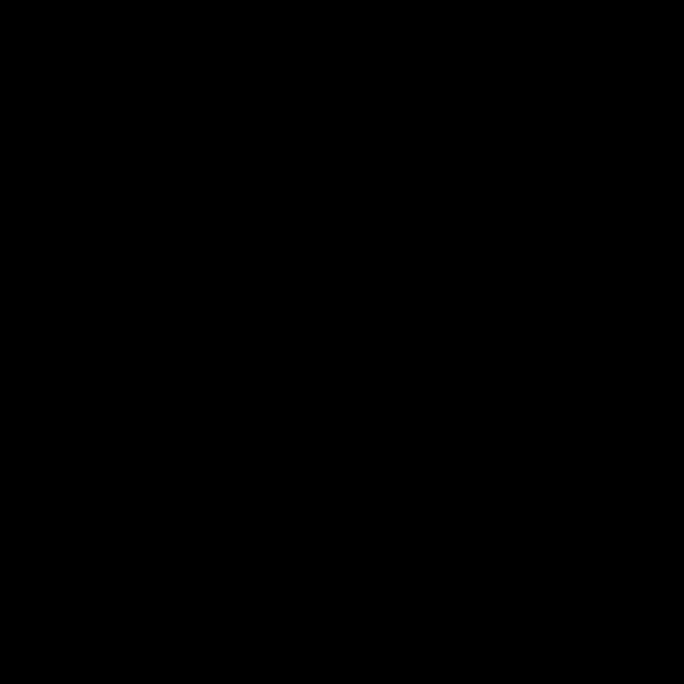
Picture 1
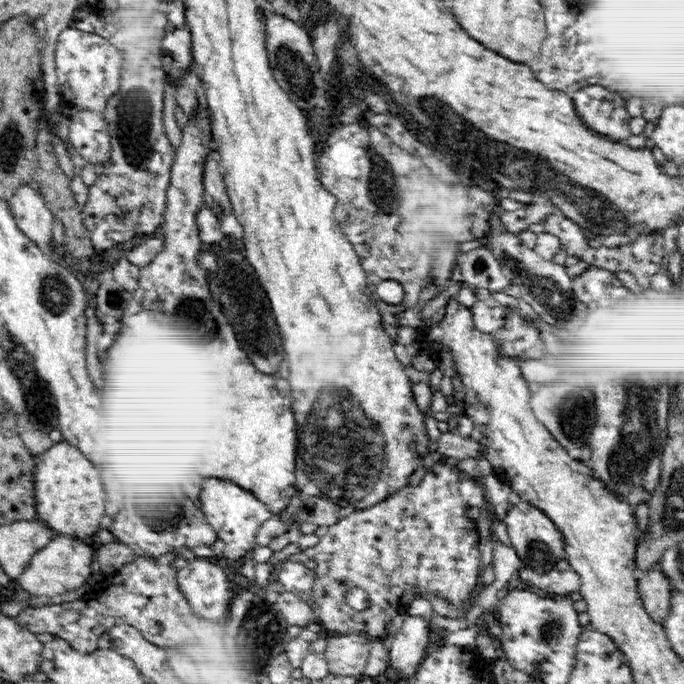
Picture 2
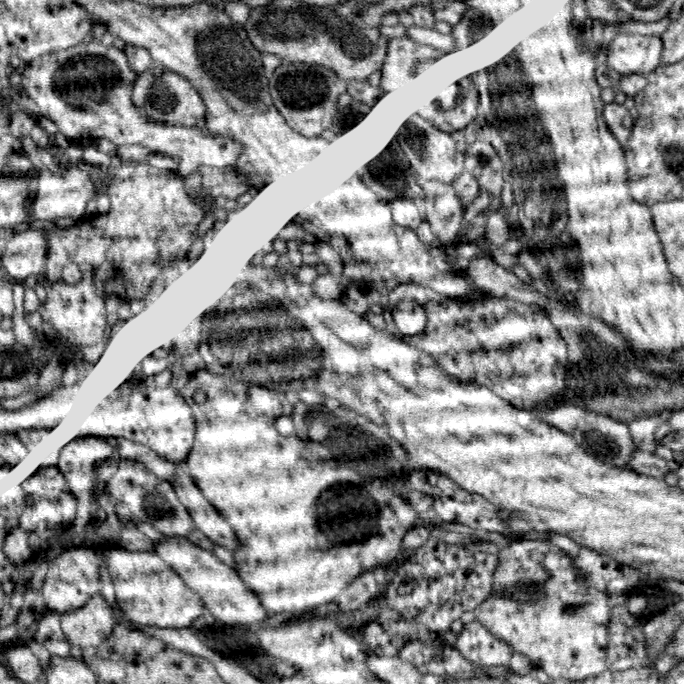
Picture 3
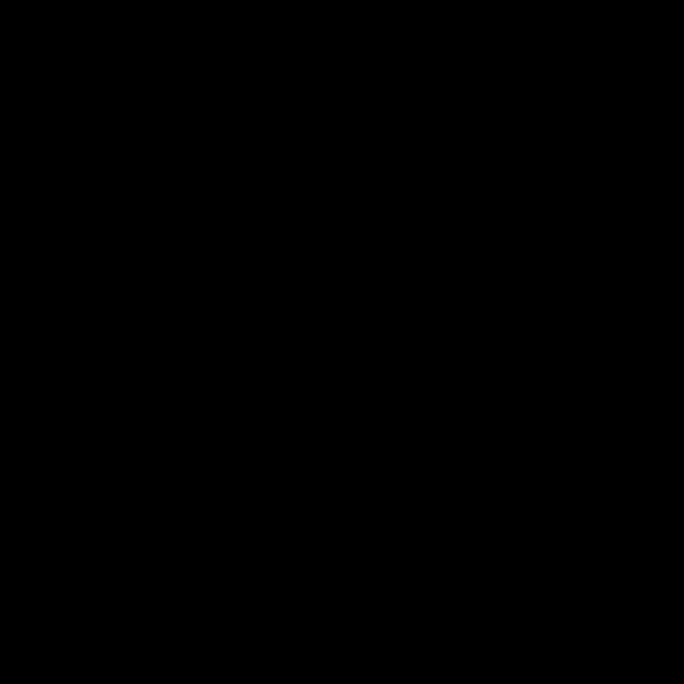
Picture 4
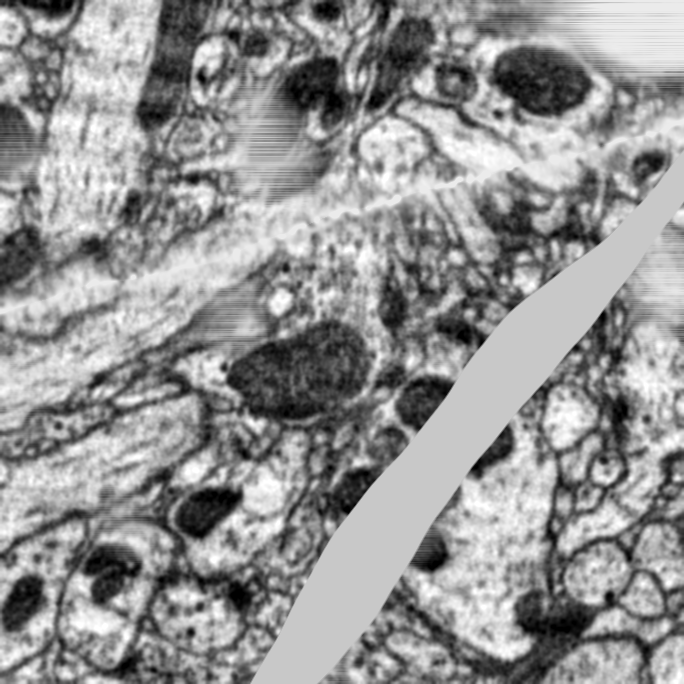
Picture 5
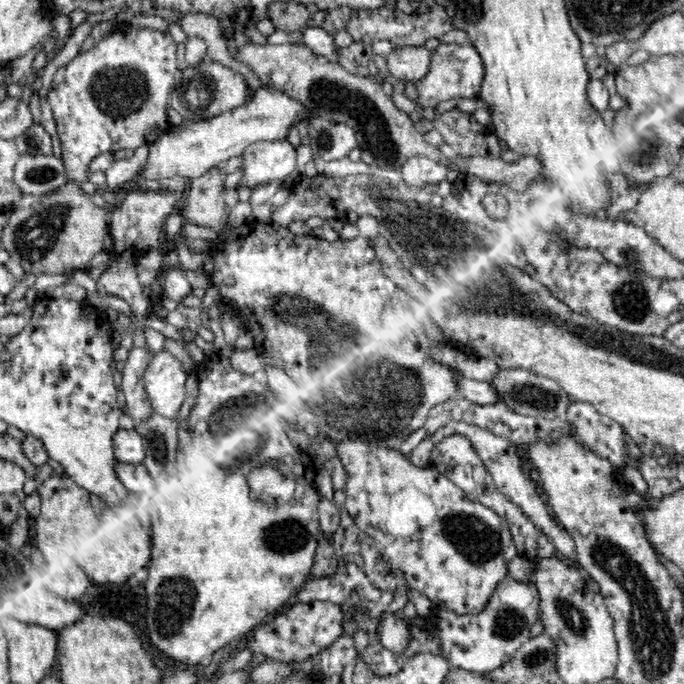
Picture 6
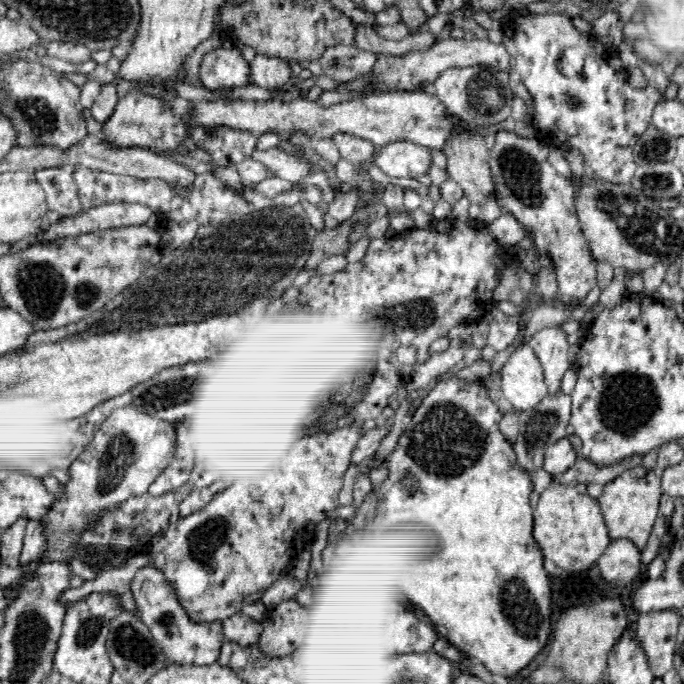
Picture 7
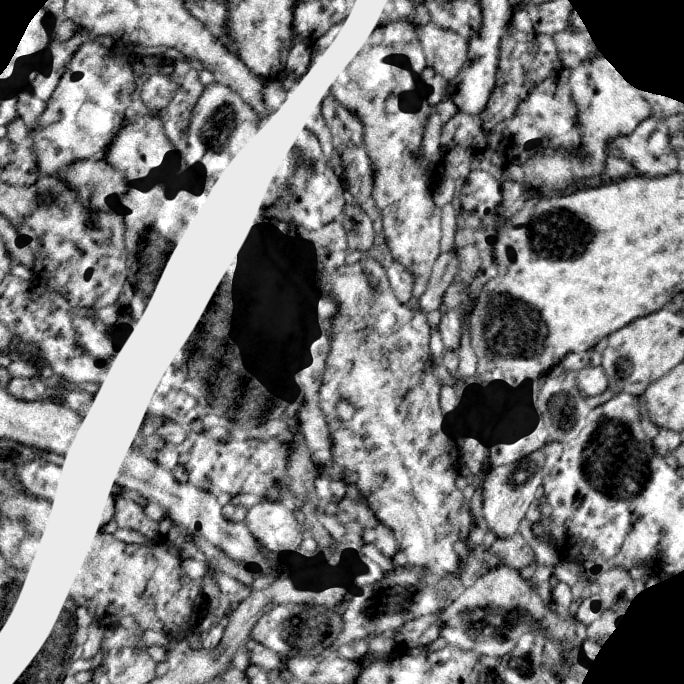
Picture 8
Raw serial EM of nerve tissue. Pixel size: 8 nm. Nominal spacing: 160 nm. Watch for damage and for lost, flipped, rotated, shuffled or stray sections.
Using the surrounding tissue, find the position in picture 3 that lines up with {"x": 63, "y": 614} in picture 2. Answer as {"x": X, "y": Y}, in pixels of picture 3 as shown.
{"x": 30, "y": 576}

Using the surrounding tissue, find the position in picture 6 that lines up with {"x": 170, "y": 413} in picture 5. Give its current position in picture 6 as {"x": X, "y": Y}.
{"x": 504, "y": 431}

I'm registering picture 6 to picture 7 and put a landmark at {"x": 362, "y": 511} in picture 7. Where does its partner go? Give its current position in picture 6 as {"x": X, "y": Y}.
{"x": 315, "y": 515}

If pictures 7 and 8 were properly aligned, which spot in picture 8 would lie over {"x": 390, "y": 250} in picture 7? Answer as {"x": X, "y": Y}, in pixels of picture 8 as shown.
{"x": 339, "y": 452}

